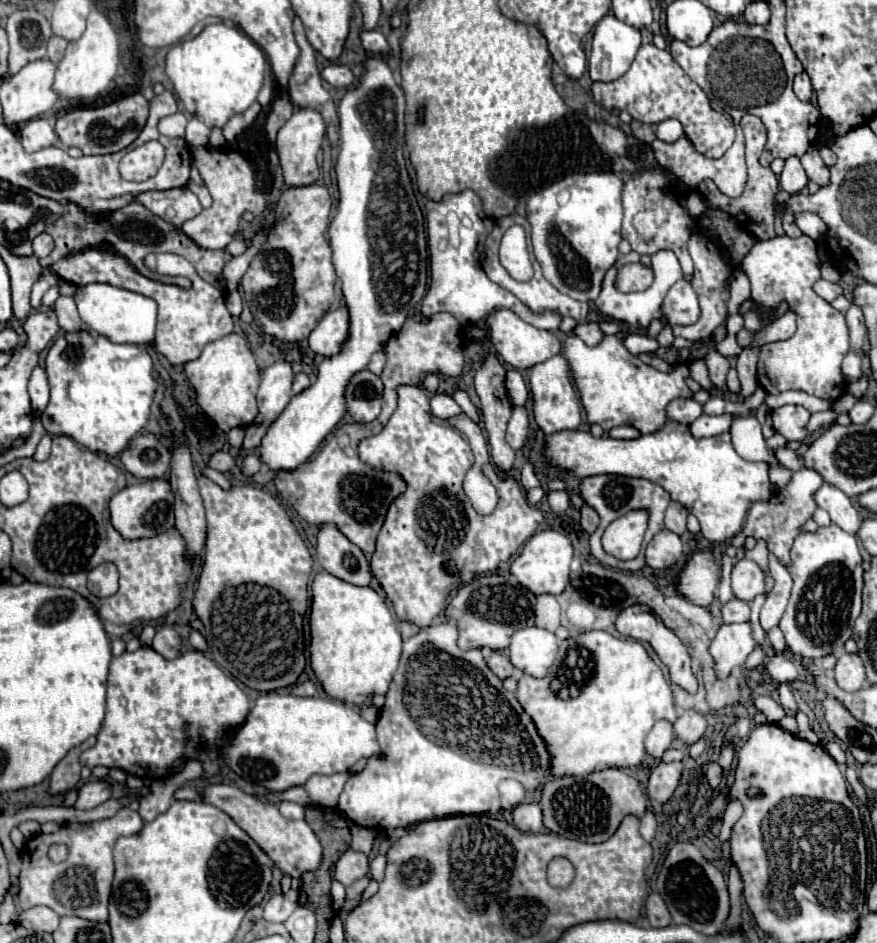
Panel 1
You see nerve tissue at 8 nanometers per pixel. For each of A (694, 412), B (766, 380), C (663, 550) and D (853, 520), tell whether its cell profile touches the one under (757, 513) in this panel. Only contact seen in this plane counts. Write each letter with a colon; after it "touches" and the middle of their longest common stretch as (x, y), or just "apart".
A: apart
B: apart
C: apart
D: touches (814, 497)

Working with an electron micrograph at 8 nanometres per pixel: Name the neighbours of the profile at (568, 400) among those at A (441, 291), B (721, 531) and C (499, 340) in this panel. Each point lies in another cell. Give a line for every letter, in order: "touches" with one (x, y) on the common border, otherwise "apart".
A: apart
B: touches (563, 430)
C: touches (543, 361)

